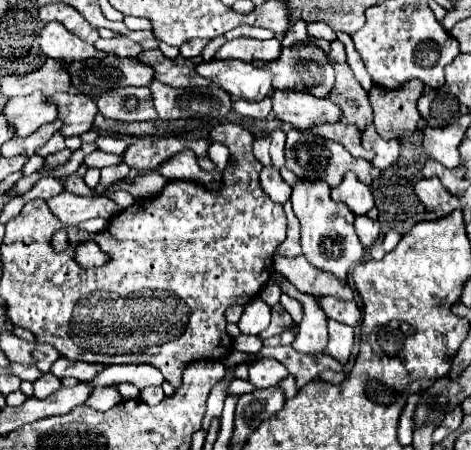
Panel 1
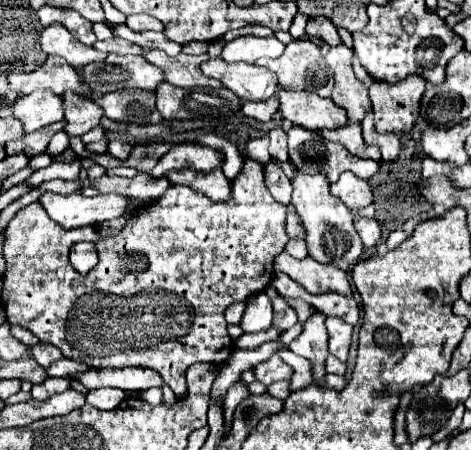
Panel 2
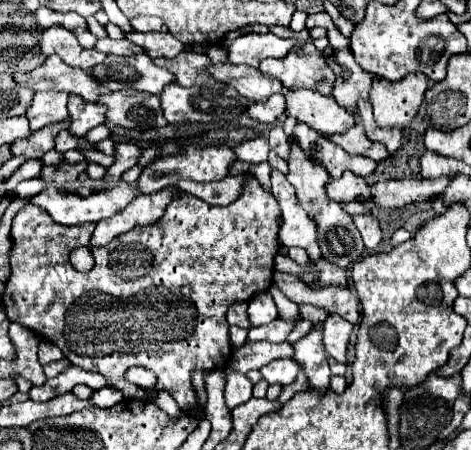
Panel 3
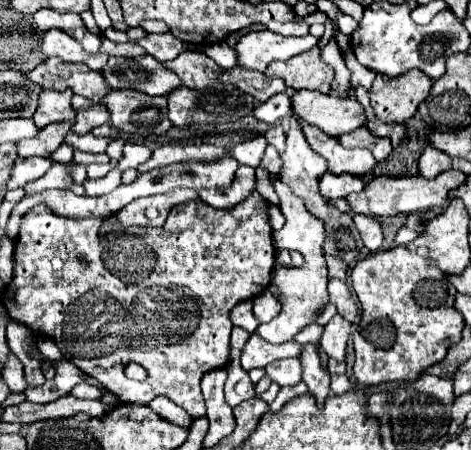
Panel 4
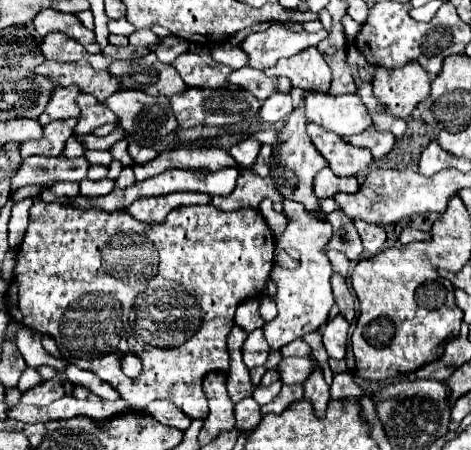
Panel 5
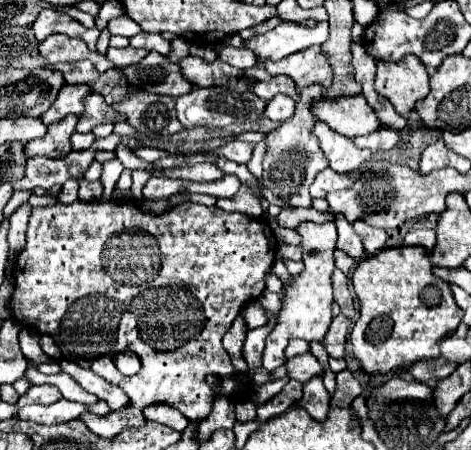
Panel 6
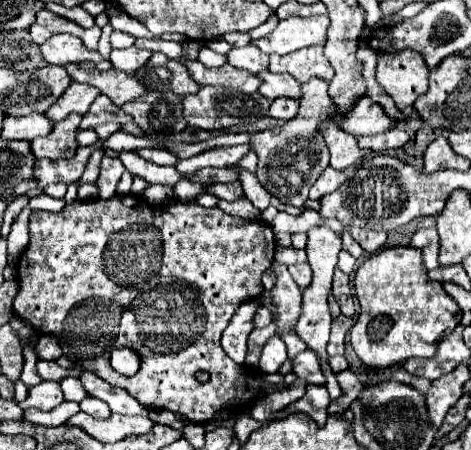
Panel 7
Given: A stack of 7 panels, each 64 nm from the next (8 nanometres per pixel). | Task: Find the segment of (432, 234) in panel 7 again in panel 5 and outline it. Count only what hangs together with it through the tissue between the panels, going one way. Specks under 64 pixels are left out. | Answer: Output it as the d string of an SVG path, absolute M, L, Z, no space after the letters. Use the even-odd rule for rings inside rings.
M406 228L400 236L400 242L402 244L410 244L410 242L420 242L420 240L430 240L432 234L430 232L420 232L416 228Z

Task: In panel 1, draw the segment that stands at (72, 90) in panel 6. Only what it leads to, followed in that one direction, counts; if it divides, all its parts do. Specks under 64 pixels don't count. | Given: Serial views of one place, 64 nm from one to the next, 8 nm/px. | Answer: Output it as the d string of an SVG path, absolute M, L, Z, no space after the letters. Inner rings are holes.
M34 92L24 98L10 98L4 108L4 116L16 126L18 136L28 136L40 126L54 122L58 118L58 110L48 96L44 96L42 92Z

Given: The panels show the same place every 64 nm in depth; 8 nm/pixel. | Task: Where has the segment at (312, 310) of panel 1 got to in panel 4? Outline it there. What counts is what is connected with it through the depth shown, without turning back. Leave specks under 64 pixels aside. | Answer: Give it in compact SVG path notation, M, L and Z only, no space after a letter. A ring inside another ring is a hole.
M306 344L300 360L302 360L302 366L304 366L304 378L302 378L304 384L308 386L308 392L316 398L318 408L324 408L324 400L330 396L330 376L322 368L316 346Z

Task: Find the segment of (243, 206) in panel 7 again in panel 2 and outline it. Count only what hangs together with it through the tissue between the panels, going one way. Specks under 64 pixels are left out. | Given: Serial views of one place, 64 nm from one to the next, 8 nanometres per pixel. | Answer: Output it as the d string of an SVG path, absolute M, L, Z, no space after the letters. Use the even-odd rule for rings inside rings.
M217 168L210 174L200 174L200 172L192 172L192 170L182 170L182 172L172 172L168 176L168 180L172 184L180 184L180 186L188 186L194 192L204 194L206 198L210 198L212 202L226 202L232 194L232 182L224 176L221 168Z

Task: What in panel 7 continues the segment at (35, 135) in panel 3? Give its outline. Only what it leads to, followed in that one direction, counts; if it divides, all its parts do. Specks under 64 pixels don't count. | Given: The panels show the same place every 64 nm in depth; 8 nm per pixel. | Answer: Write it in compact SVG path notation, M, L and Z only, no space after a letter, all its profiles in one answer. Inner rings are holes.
M70 114L66 120L56 122L54 130L48 136L32 140L32 152L38 158L48 158L48 160L68 160L76 154L78 142L76 142L76 132L80 126L82 116L80 114Z

